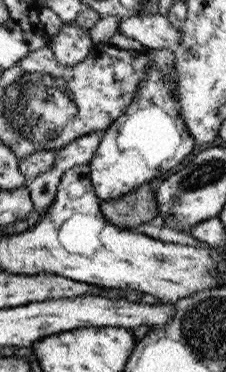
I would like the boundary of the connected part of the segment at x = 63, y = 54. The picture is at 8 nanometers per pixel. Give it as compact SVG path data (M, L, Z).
M73 24L62 26L59 32L51 38L50 47L56 61L66 67L84 61L93 46L88 32Z

